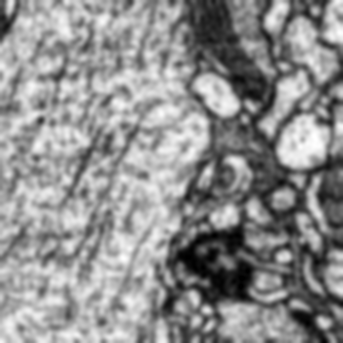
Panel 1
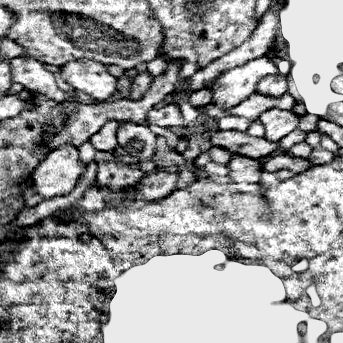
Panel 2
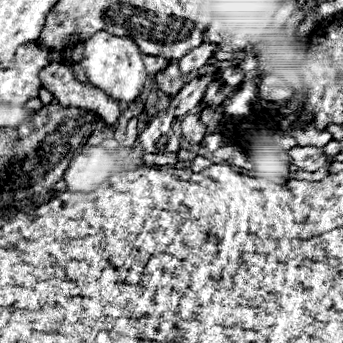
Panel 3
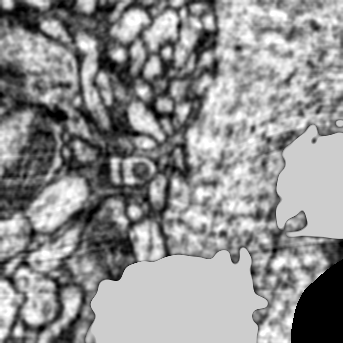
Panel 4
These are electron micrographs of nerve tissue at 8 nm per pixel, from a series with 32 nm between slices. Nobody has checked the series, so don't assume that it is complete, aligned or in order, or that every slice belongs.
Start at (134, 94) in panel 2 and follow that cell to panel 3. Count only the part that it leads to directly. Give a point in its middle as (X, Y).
(169, 80)

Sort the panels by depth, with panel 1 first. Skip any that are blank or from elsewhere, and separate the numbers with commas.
1, 3, 4, 2

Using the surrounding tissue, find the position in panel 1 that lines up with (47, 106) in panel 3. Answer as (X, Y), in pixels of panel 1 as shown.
(275, 65)

